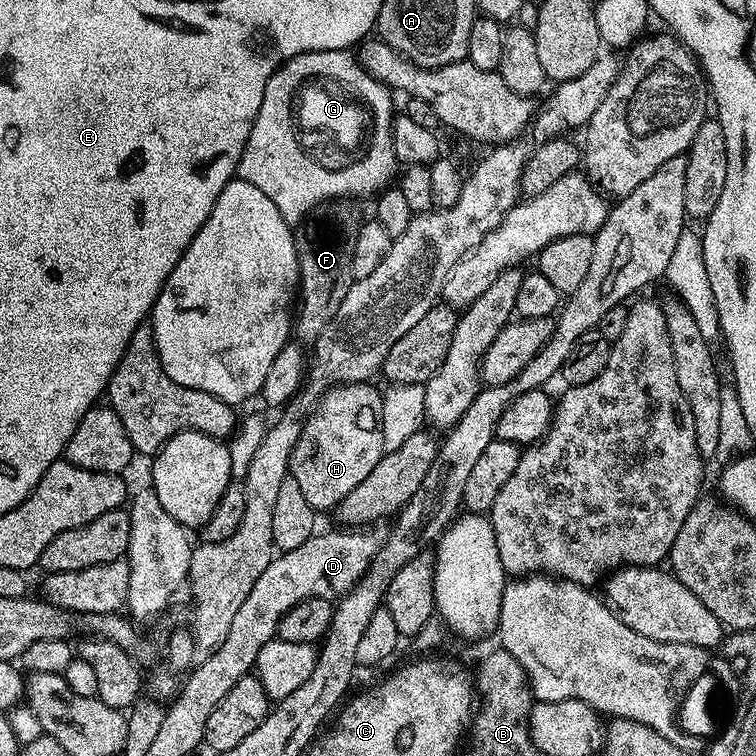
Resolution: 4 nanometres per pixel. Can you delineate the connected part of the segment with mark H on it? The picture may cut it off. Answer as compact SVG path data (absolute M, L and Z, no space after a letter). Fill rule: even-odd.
M349 382L337 384L335 388L328 389L319 404L308 413L304 429L300 431L298 442L292 451L292 457L288 463L290 474L298 482L306 502L317 510L323 508L335 509L378 466L380 459L384 457L384 439L380 429L380 415L382 414L382 402L384 401L381 389L375 388L372 382Z

